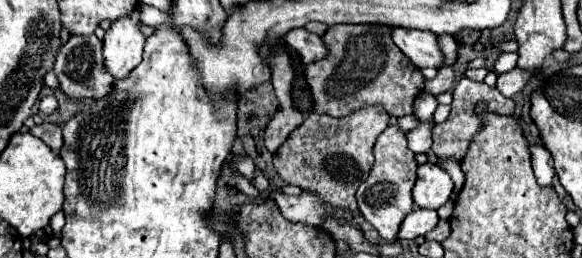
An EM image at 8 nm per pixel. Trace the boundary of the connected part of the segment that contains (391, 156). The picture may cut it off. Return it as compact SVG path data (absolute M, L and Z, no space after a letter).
M388 125L384 133L380 133L376 145L374 145L376 163L370 169L368 179L358 187L356 201L362 217L380 233L386 241L396 241L396 233L400 227L400 221L412 211L412 185L416 181L416 159L414 153L406 145L404 131L398 129L398 125Z

